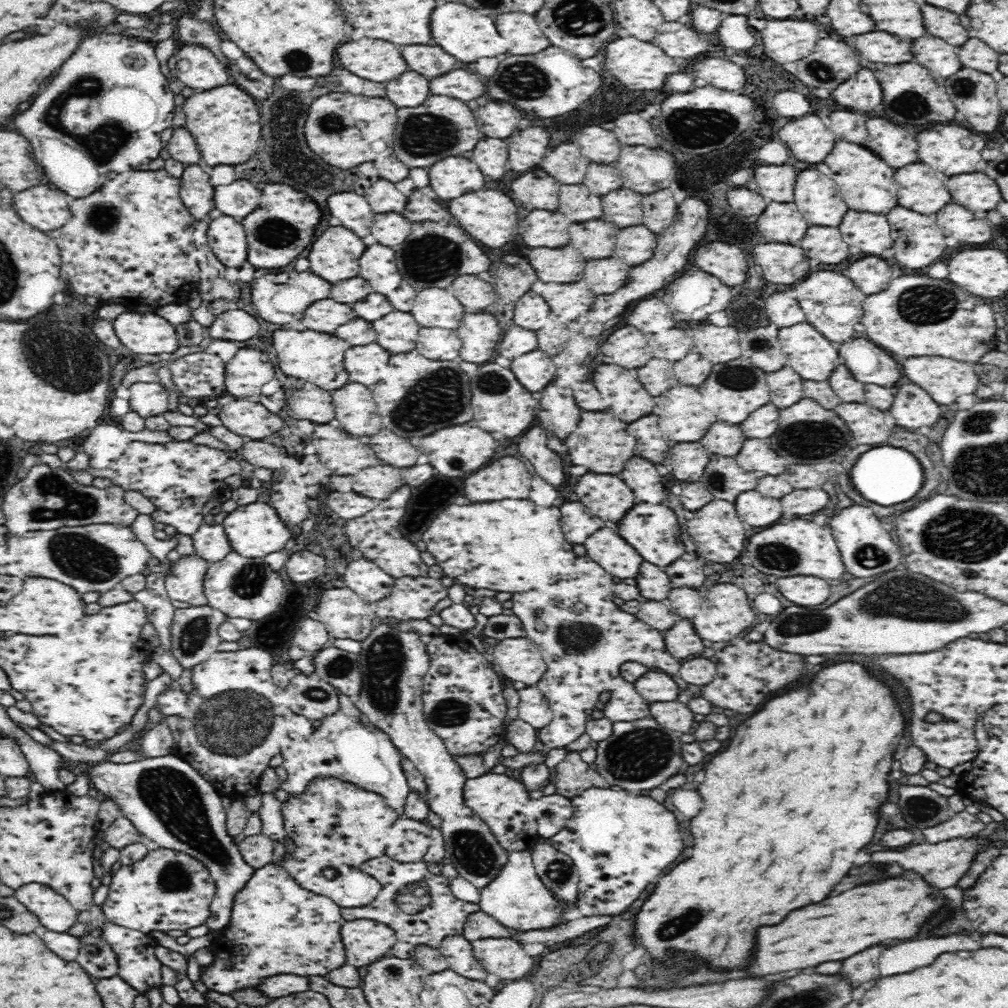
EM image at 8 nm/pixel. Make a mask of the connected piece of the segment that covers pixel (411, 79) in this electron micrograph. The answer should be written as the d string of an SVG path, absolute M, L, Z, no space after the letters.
M406 72L386 84L388 98L398 106L398 108L414 108L424 104L424 100L430 96L428 90L428 78L424 78L418 72Z

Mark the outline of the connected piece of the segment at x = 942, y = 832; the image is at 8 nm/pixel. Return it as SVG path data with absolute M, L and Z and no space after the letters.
M964 810L955 813L952 818L948 818L937 826L922 829L922 835L926 836L928 842L936 844L936 842L942 842L942 840L972 838L984 828L984 822L981 822L976 815Z

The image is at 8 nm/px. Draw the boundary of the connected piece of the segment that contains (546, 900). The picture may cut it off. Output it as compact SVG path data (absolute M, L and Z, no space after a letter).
M530 850L511 852L489 884L481 888L479 908L493 916L502 926L518 931L544 930L565 923L564 914L574 904L565 904L542 882L536 872Z

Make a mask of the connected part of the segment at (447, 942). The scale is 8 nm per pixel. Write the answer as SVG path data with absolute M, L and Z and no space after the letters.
M463 933L448 934L440 942L438 950L446 957L450 969L472 980L484 980L487 971L473 953L473 946Z

